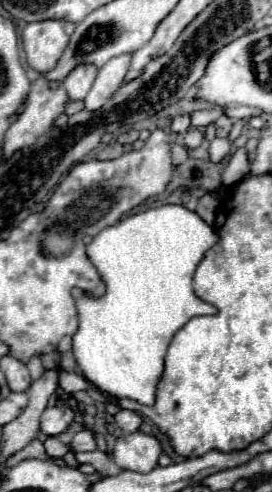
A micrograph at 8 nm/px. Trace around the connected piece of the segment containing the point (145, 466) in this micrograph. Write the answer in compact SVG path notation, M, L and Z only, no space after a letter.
M139 431L131 435L121 435L111 451L113 461L121 469L137 473L145 473L157 467L159 455L161 455L159 441L153 435L143 435Z

